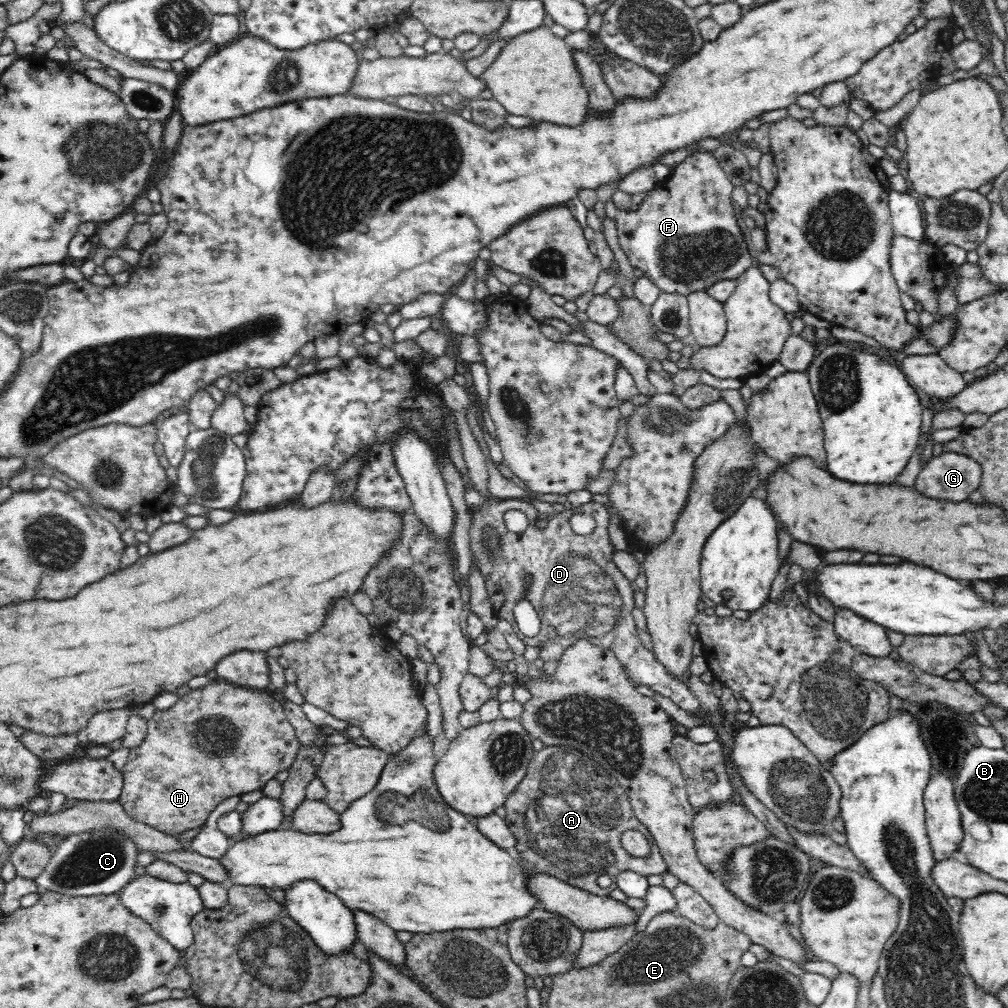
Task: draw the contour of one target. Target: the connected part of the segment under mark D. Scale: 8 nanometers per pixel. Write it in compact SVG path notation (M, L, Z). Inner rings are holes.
M492 498L492 499L488 499L488 500L487 500L487 501L484 501L484 502L483 502L483 503L482 503L482 504L481 504L481 505L479 505L479 506L478 506L478 507L477 507L477 508L475 508L475 509L472 509L472 513L471 513L471 515L472 515L472 518L471 518L471 525L470 525L470 528L469 528L469 536L470 536L470 552L472 552L472 559L474 559L474 558L475 558L475 559L476 559L476 562L477 562L477 565L478 565L478 570L480 570L480 574L482 574L482 576L483 576L483 579L484 579L484 584L485 584L485 587L486 587L486 590L487 590L487 591L488 591L488 594L489 594L489 596L488 596L488 600L489 600L489 601L490 601L490 606L492 606L492 612L493 612L493 614L494 614L494 615L495 615L495 616L496 616L496 617L497 617L497 618L505 618L505 619L506 619L506 620L507 620L507 621L508 621L508 622L509 622L509 623L510 623L510 624L511 624L511 625L512 625L512 626L513 626L513 627L514 627L514 628L515 628L515 629L516 629L516 631L517 631L517 635L518 635L518 636L519 636L519 638L521 638L521 639L522 639L522 640L523 640L523 643L524 643L524 644L525 644L525 645L528 645L528 646L540 646L540 656L539 656L539 658L540 658L540 660L542 660L542 662L544 662L544 673L545 673L545 674L546 674L546 675L554 675L554 674L555 674L555 673L556 673L556 670L557 670L557 667L558 667L558 664L559 664L559 663L560 663L560 660L561 660L561 658L562 658L562 656L563 656L563 655L564 655L564 652L565 652L565 651L566 651L566 648L568 648L568 646L572 646L572 645L573 645L573 644L575 644L575 643L576 643L576 640L577 640L577 639L579 639L579 638L580 638L580 636L583 636L583 635L584 635L584 636L586 636L586 637L588 637L588 638L590 638L590 639L592 639L592 640L597 640L597 642L598 642L598 643L599 643L599 644L600 644L600 645L601 645L601 646L603 646L603 647L604 647L604 648L607 648L607 649L608 649L608 650L610 650L610 651L612 651L612 653L614 653L614 655L616 655L616 657L617 657L617 658L618 658L618 661L620 661L620 663L621 663L621 664L622 664L622 667L623 667L623 668L624 668L624 670L625 670L625 672L626 672L626 675L627 675L627 676L628 676L628 679L630 679L630 681L631 681L631 682L632 682L632 685L634 685L634 687L636 687L636 686L648 686L648 688L651 688L651 689L652 689L652 690L653 690L653 691L654 691L654 693L655 693L655 692L656 692L656 693L658 693L658 694L660 694L660 695L662 695L662 696L664 696L664 698L669 698L669 699L670 699L670 700L672 700L672 702L673 702L673 703L674 703L674 704L676 704L676 705L678 705L678 706L680 706L680 708L682 708L682 710L685 710L685 711L686 711L686 712L689 712L689 714L690 714L690 715L691 715L691 716L696 716L696 717L697 717L697 718L701 718L701 720L707 720L707 721L708 721L708 722L711 722L711 721L712 721L712 720L711 720L711 717L710 717L710 715L709 715L709 713L708 713L708 711L707 711L707 710L706 710L706 709L704 709L704 708L703 708L703 706L702 706L702 705L700 705L700 702L699 702L699 701L698 701L698 699L696 699L696 696L695 696L695 695L694 695L694 694L693 694L693 693L692 693L692 692L691 692L691 691L690 691L690 690L689 690L689 689L688 689L688 688L687 688L687 687L686 687L686 686L685 686L685 684L684 684L684 683L683 683L683 682L681 682L681 680L680 680L680 679L678 679L678 678L675 678L675 676L674 676L674 675L670 675L670 672L667 672L667 671L666 671L666 670L665 670L665 667L664 667L664 666L662 666L662 665L660 665L660 662L658 662L658 660L657 660L657 658L656 658L656 657L654 657L654 654L653 654L653 652L652 652L652 651L651 651L651 652L650 652L650 650L648 650L648 649L646 649L646 648L645 648L645 647L644 647L644 644L643 644L643 643L642 643L642 640L641 640L641 639L640 639L640 636L639 636L639 635L638 635L638 629L637 629L637 628L636 628L636 623L634 623L634 618L633 618L633 617L632 617L632 610L634 610L634 607L635 607L635 606L636 606L636 604L635 604L635 598L636 598L636 594L634 594L634 590L633 590L633 588L632 588L632 586L631 586L631 584L630 584L630 581L629 581L629 580L628 580L628 579L626 579L626 576L624 576L624 574L623 574L623 573L622 573L622 572L621 572L621 571L620 571L620 570L619 570L619 569L618 569L618 567L616 567L616 565L614 565L614 562L613 562L613 561L612 561L612 554L614 554L614 552L615 552L615 550L614 550L614 546L613 546L613 545L612 545L612 543L610 543L610 537L608 537L608 525L609 525L609 513L608 513L608 511L609 511L609 510L608 510L608 509L607 509L607 508L606 508L606 507L605 507L605 505L604 505L604 504L601 504L601 503L596 503L596 502L595 502L595 501L593 501L593 500L592 500L592 501L590 501L590 502L589 502L589 503L586 503L586 504L584 504L584 505L582 505L582 506L578 506L578 507L572 507L572 508L570 508L570 509L568 509L568 508L566 508L566 509L564 509L564 510L563 510L563 511L562 511L562 512L557 512L557 513L556 513L556 512L555 512L555 513L554 513L554 515L553 515L553 516L551 516L551 517L550 517L550 518L547 518L547 524L546 524L546 527L545 527L545 528L544 528L544 529L540 529L540 528L538 528L538 527L536 527L536 520L538 520L538 516L540 516L540 513L539 513L539 512L538 512L538 511L537 511L537 510L536 510L536 508L535 508L535 507L534 507L534 506L533 506L533 505L532 505L532 504L531 504L531 502L530 502L530 500L527 500L527 499L525 499L525 500L523 500L523 499L496 499L496 498ZM508 510L520 510L520 511L522 511L522 512L524 512L524 513L526 513L526 517L528 517L528 528L526 528L526 530L524 530L524 532L521 532L521 533L516 533L516 532L510 532L510 531L509 531L509 530L507 530L507 527L506 527L506 526L505 526L505 523L504 523L504 520L503 520L503 514L504 514L504 513L505 513L505 512L508 512ZM576 512L580 512L580 513L590 513L590 514L591 514L591 515L594 515L594 519L597 519L597 525L598 525L598 540L600 540L600 539L605 539L605 540L606 540L606 544L596 544L596 543L595 543L595 542L593 542L593 541L592 541L592 540L589 540L589 538L587 538L587 537L583 537L583 536L582 536L582 535L576 535L576 534L574 534L574 532L573 532L573 531L572 531L572 530L571 530L571 529L570 529L570 526L569 526L569 518L570 518L570 517L571 517L571 516L572 516L572 514L576 514ZM486 527L488 527L488 529L494 529L494 531L496 531L496 554L492 554L492 552L490 552L490 550L489 550L489 548L487 548L487 547L486 547L486 546L485 546L485 543L484 543L484 542L485 542L485 541L484 541L484 540L483 540L483 538L482 538L482 536L484 536L484 531L485 531L485 528L486 528ZM526 577L530 577L530 584L525 584L525 578L526 578ZM522 597L526 597L526 599L528 599L528 601L530 601L530 603L532 603L532 606L533 606L533 607L534 607L534 608L535 608L535 609L536 609L536 610L537 610L537 613L538 613L538 614L539 614L539 617L540 617L540 618L541 618L541 620L542 620L542 624L541 624L541 629L540 629L540 632L539 632L539 633L538 633L538 634L536 634L536 636L526 636L526 635L525 635L525 634L524 634L524 633L522 633L522 632L519 632L519 631L518 631L518 630L517 630L517 622L516 622L516 621L515 621L515 616L514 616L514 615L513 615L513 608L514 608L514 607L515 607L515 606L516 606L516 604L518 604L518 602L520 602L520 599L521 599L521 598L522 598Z

